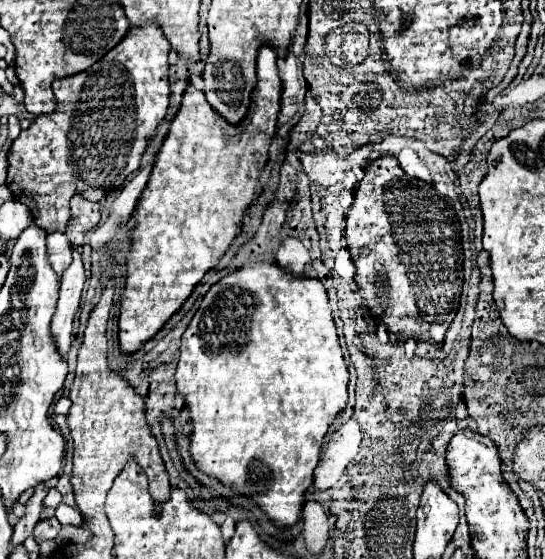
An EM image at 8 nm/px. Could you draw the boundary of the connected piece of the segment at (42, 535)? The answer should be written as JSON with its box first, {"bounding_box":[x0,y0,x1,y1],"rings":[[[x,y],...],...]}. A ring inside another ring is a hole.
{"bounding_box":[33,517,61,543],"rings":[[[51,517],[47,521],[37,523],[35,529],[33,529],[33,535],[35,535],[35,541],[41,543],[41,541],[47,541],[47,539],[53,539],[59,531],[61,531],[61,523],[55,517]]]}

